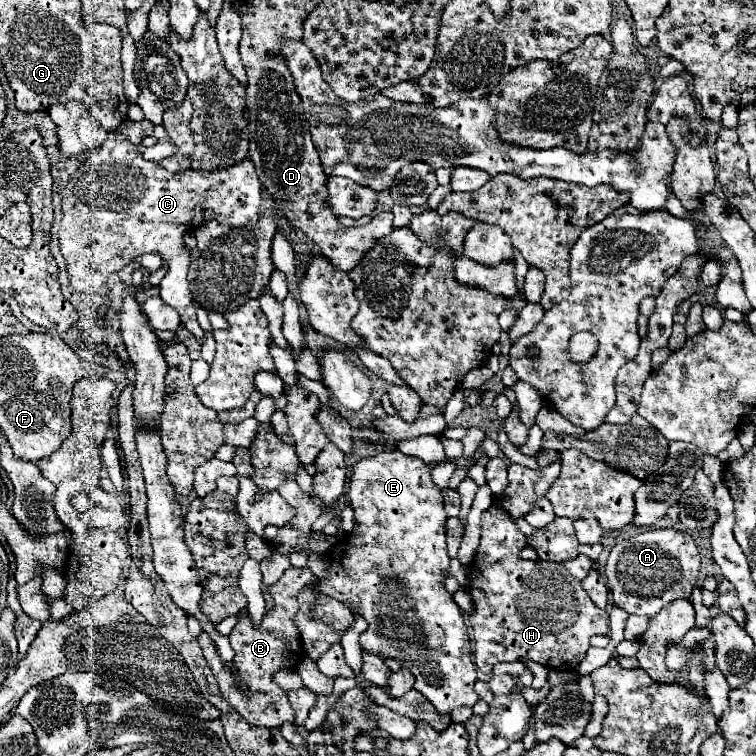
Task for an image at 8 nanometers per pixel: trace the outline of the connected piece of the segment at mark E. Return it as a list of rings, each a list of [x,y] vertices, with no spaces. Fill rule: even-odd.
[[[395,446],[381,450],[373,458],[365,458],[353,466],[349,480],[349,504],[355,512],[355,528],[327,554],[329,578],[315,578],[299,592],[299,612],[293,622],[301,634],[305,652],[319,660],[333,644],[341,642],[341,634],[331,630],[325,622],[313,620],[309,610],[317,604],[317,598],[329,596],[349,606],[353,614],[361,614],[367,620],[367,630],[361,634],[361,650],[381,658],[399,660],[415,676],[413,688],[421,692],[441,714],[453,712],[457,706],[473,706],[479,696],[473,690],[475,664],[471,658],[471,642],[465,620],[453,596],[445,590],[445,578],[449,572],[449,556],[445,546],[445,520],[441,488],[431,480],[431,468],[419,458],[401,454]]]

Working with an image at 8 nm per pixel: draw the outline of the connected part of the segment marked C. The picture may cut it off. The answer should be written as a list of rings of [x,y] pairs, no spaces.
[[[109,132],[103,146],[91,156],[81,156],[79,168],[73,166],[73,172],[69,176],[67,188],[61,198],[61,226],[57,232],[59,240],[59,252],[63,254],[67,262],[67,270],[71,274],[71,280],[75,278],[73,286],[85,286],[85,278],[89,278],[87,284],[91,284],[91,278],[109,278],[111,274],[119,272],[123,266],[137,260],[143,252],[155,252],[159,254],[169,270],[169,277],[164,277],[160,282],[159,296],[169,306],[173,306],[179,312],[181,324],[195,336],[197,344],[203,344],[205,332],[201,330],[197,316],[195,316],[195,304],[187,298],[187,268],[189,268],[189,250],[183,246],[185,232],[192,228],[198,228],[207,220],[223,220],[227,226],[255,226],[259,220],[259,206],[261,206],[261,184],[255,176],[255,168],[251,160],[243,160],[241,164],[229,166],[229,168],[215,168],[215,170],[185,170],[185,172],[167,172],[163,166],[149,162],[143,158],[139,148],[131,144],[123,134]]]

